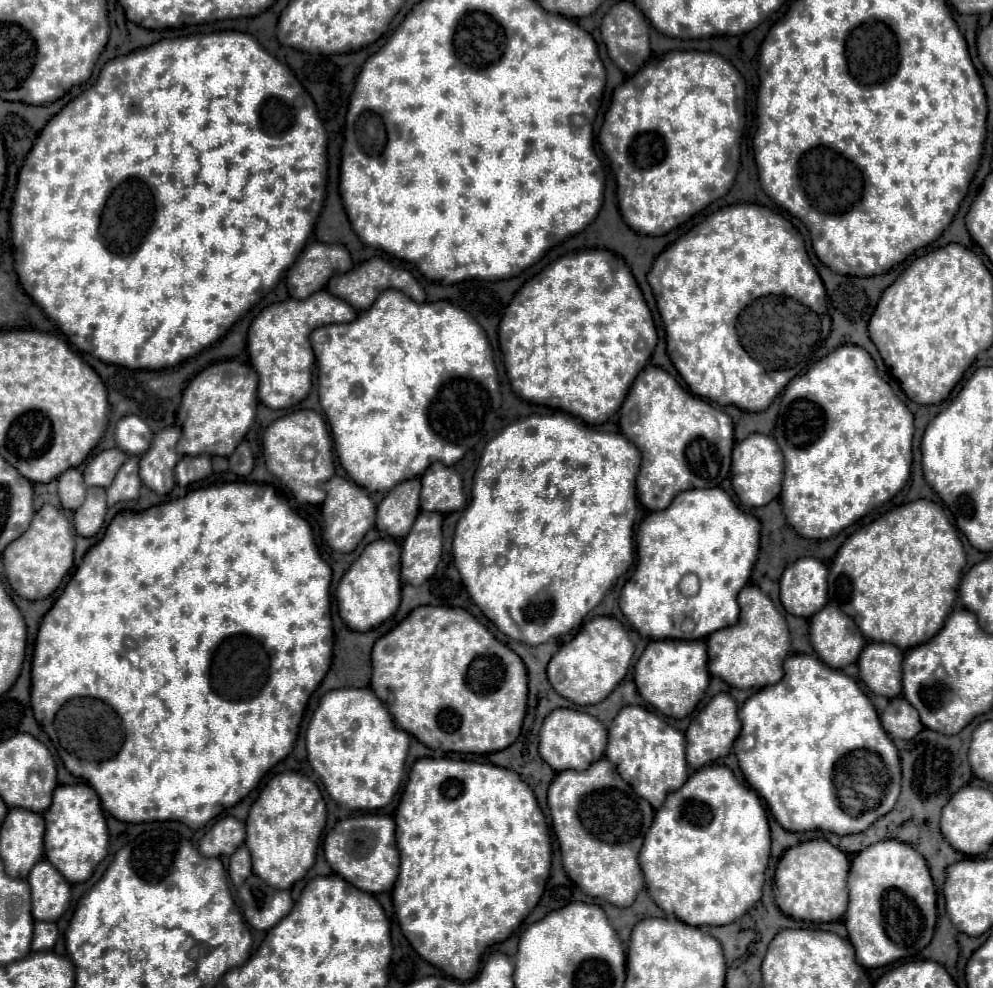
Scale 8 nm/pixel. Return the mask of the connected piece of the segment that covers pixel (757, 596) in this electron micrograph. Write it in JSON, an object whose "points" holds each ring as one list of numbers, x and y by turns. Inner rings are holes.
{"points":[[746,585,740,595,738,595,738,605,740,605,740,617,736,625,724,627,714,631,708,639,708,671,714,677,720,677,722,681,726,681,730,687,736,689,760,689,760,687,768,687,768,685,776,685,782,677,782,663,790,651,790,631,788,631,788,623,784,619,784,615,778,613,778,609,774,607,774,603,770,601,770,597,758,589,756,585]]}

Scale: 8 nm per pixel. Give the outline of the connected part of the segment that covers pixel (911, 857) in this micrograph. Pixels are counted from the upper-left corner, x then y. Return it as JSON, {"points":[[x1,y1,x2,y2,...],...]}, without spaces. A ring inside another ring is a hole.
{"points":[[888,839,860,851,850,867,848,889,850,889,850,905,844,915,844,923,848,929,848,939,854,945,858,963,862,967,874,969,890,965,898,959,916,957,930,943,936,925,936,889,924,857,908,843]]}

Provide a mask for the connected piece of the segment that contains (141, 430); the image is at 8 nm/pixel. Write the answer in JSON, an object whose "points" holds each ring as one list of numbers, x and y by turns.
{"points":[[126,415,116,423,114,439,126,455,142,455,152,441,152,431,138,415]]}

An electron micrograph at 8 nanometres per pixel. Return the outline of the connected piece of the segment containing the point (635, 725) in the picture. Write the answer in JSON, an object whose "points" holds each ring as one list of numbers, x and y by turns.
{"points":[[622,707,614,717,608,729,608,747,606,757,616,765,620,777,654,809,662,807,662,801,668,791,678,789,688,779,688,763,684,755,686,739,684,735,668,725,656,713,646,711,644,707]]}

